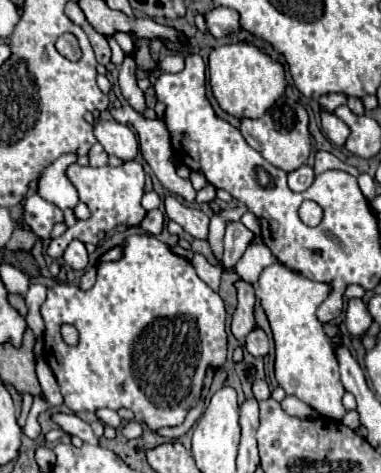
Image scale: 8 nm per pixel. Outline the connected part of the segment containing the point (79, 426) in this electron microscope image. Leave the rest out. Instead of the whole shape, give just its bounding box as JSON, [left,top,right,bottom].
[53,412,97,444]

